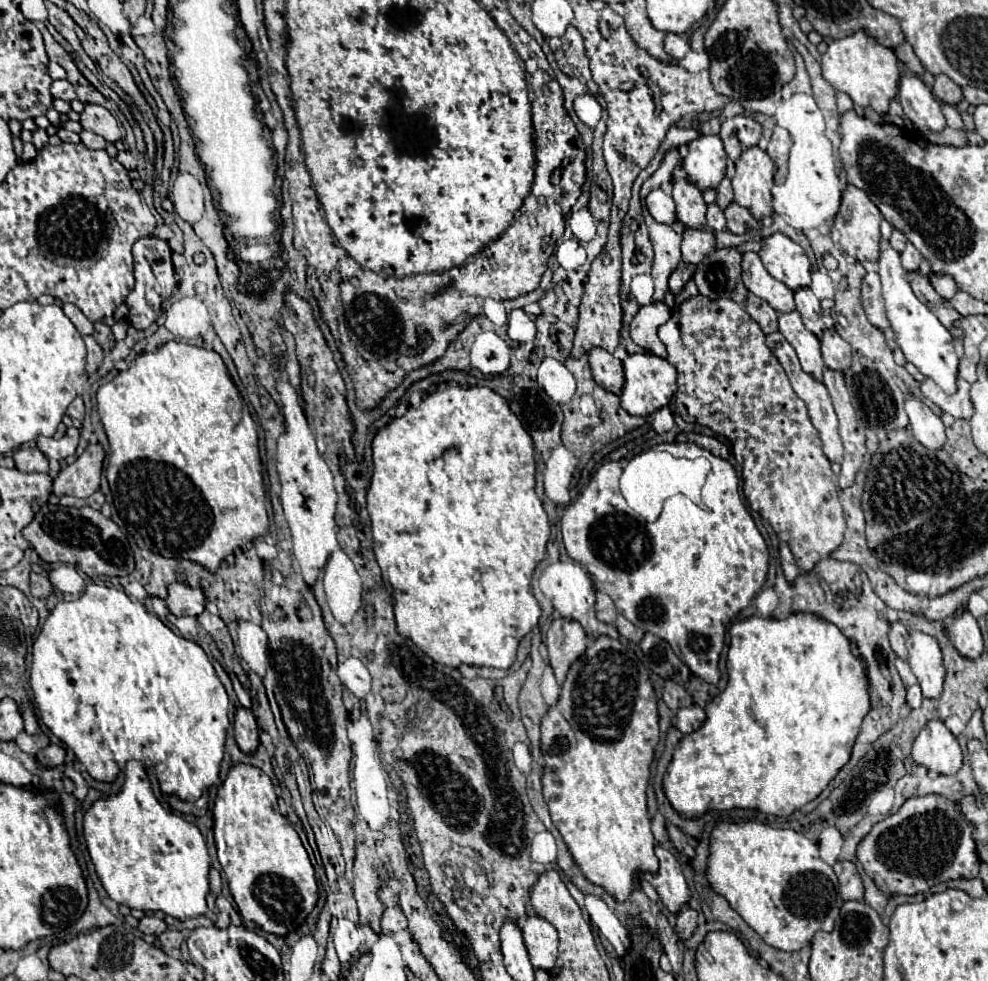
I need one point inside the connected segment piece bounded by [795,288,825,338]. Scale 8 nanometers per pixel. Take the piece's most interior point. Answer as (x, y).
(807, 304)

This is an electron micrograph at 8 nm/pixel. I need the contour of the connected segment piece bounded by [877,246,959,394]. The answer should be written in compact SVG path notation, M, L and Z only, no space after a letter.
M885 246L881 250L881 258L879 258L877 264L879 264L881 284L883 284L887 320L891 324L893 332L895 332L895 342L901 348L905 360L911 362L913 366L917 366L917 370L923 376L931 378L945 394L955 394L957 392L957 364L959 364L959 358L957 358L955 348L953 348L951 332L913 294L909 282L905 280L905 272L903 272L903 266L899 262L899 254L891 246Z

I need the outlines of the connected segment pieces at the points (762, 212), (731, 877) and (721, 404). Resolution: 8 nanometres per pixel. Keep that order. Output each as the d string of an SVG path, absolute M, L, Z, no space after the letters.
M753 146L735 162L737 174L731 180L734 201L747 208L757 220L771 216L771 188L775 164L761 148Z
M721 822L711 834L711 856L707 878L717 894L725 896L733 910L773 948L779 950L801 950L805 948L817 930L831 932L841 912L843 900L839 896L839 882L829 864L819 858L817 844L807 840L795 830L771 828L759 822L729 824Z
M699 294L675 308L669 322L661 326L659 340L667 348L667 360L677 370L677 414L685 422L707 426L731 442L733 456L743 468L743 494L751 510L759 512L773 526L779 540L787 542L799 570L805 574L813 572L819 560L831 556L841 546L845 516L839 502L837 480L821 450L819 434L809 422L805 404L793 392L785 370L781 370L773 352L765 346L765 334L759 324L747 314L745 306L737 306L737 302L729 298L709 300Z

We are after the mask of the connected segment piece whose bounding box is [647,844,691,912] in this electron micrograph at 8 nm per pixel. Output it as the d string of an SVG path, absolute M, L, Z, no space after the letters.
M655 844L655 854L659 858L659 872L657 876L647 876L647 882L657 890L661 902L669 912L679 912L691 898L685 876L681 874L681 866L677 858Z

